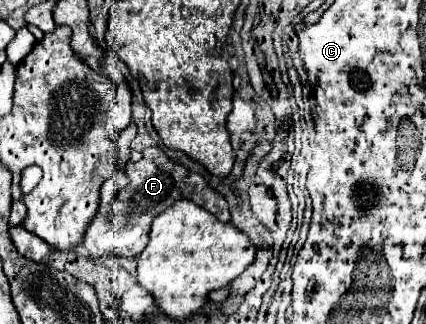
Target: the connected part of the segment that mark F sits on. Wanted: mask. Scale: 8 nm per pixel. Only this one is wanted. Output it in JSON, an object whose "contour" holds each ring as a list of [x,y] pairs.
{"contour":[[[148,147],[142,151],[142,159],[132,163],[126,163],[126,177],[128,185],[116,193],[112,199],[112,213],[108,217],[108,211],[104,207],[104,189],[100,199],[100,209],[90,221],[88,229],[84,231],[84,239],[80,247],[92,257],[104,257],[104,255],[122,255],[122,257],[136,257],[148,243],[148,233],[152,219],[162,213],[168,205],[174,203],[174,197],[190,197],[196,205],[204,207],[204,197],[222,197],[218,191],[210,189],[206,179],[198,173],[190,173],[186,167],[174,163],[160,147]]]}

